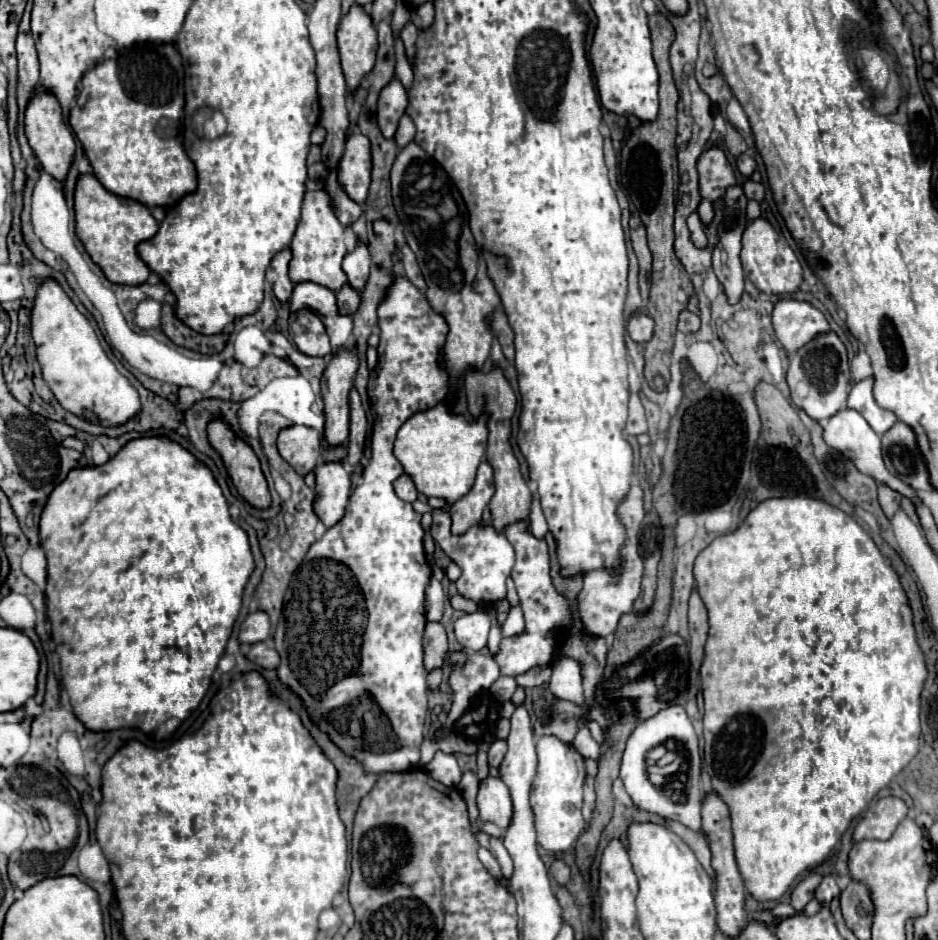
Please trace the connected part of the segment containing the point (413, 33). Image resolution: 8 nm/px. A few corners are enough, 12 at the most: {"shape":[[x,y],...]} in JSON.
{"shape":[[412,22],[404,26],[400,38],[406,56],[416,54],[418,28]]}

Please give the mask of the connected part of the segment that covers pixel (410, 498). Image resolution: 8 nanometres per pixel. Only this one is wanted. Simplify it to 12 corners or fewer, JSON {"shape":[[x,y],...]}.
{"shape":[[406,474],[396,478],[396,496],[404,502],[418,498],[416,486]]}

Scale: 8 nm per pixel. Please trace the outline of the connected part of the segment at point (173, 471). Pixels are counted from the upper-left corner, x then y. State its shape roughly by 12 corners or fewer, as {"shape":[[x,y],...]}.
{"shape":[[132,440],[40,516],[90,732],[198,708],[254,570],[212,472]]}

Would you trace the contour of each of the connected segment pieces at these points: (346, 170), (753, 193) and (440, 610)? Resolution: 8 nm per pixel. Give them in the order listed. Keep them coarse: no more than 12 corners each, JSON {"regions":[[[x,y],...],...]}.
{"regions":[[[356,132],[340,160],[340,184],[362,204],[370,188],[370,140]],[[746,180],[742,188],[748,198],[764,198],[760,182]],[[436,578],[426,588],[426,618],[442,620],[444,592]]]}

